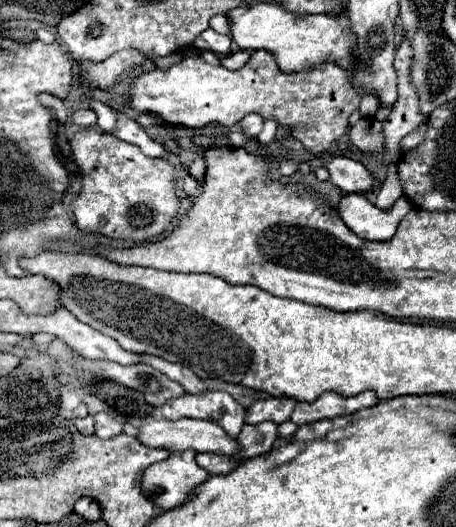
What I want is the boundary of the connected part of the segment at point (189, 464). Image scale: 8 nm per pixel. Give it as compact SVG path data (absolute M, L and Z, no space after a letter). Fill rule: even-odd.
M193 450L175 452L169 458L145 468L141 478L141 492L153 502L157 510L171 510L181 506L195 486L203 484L209 474L197 466Z

